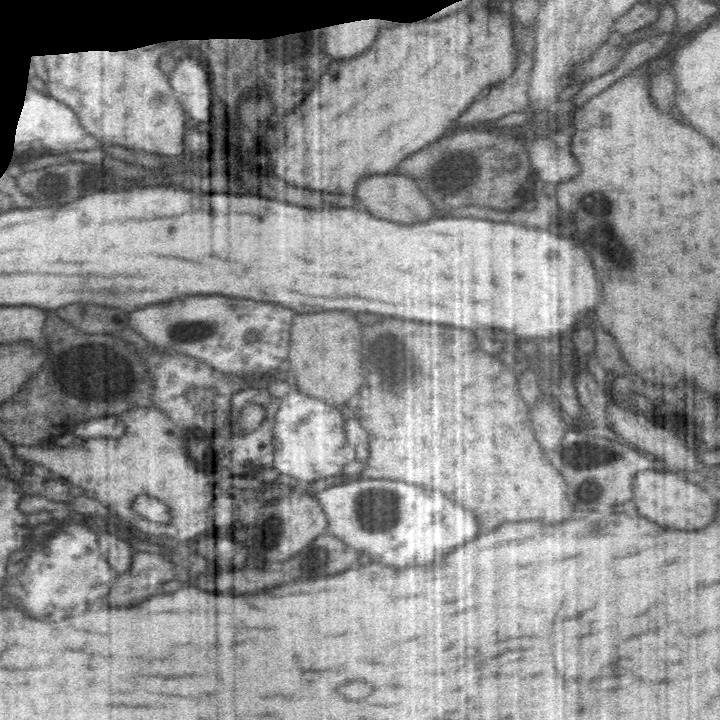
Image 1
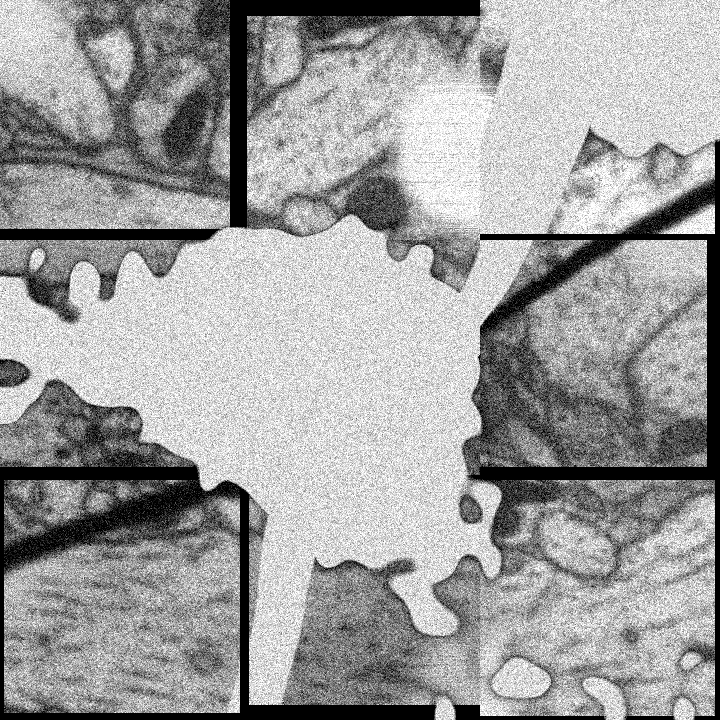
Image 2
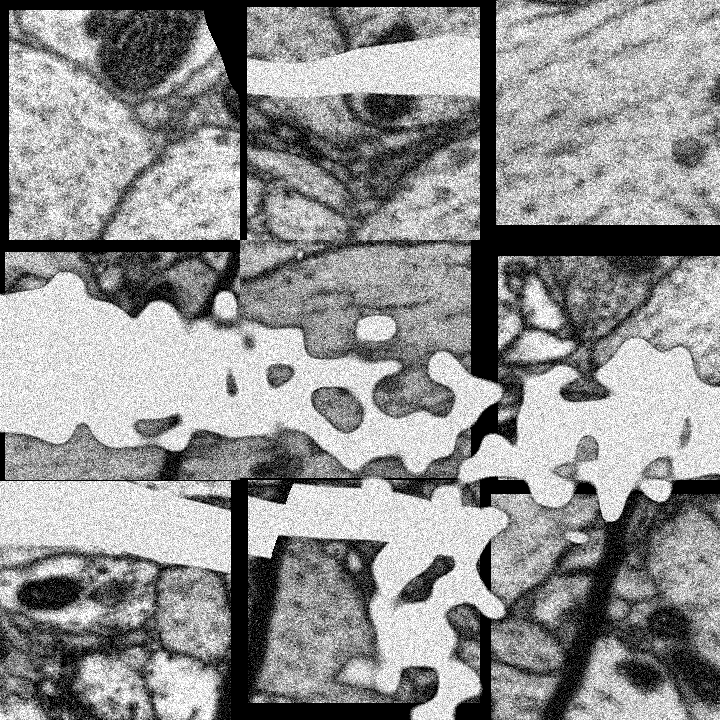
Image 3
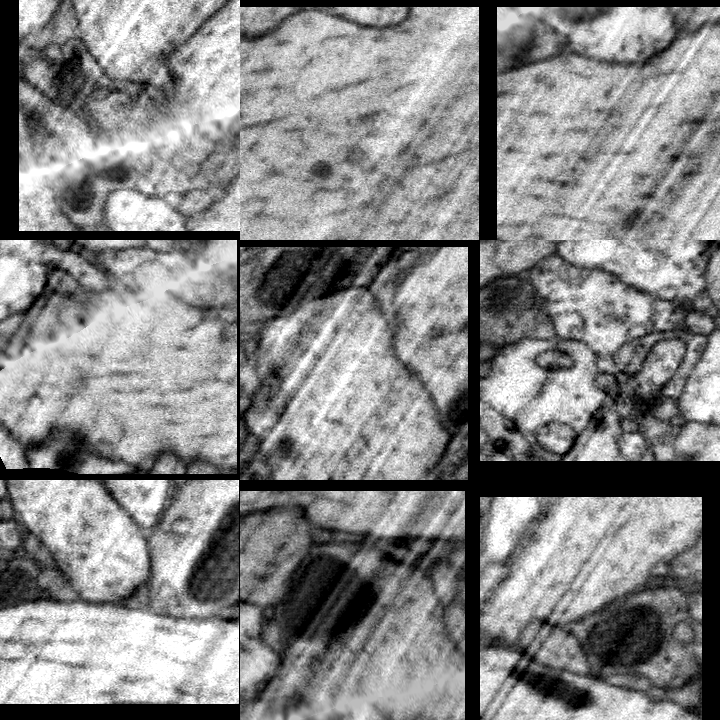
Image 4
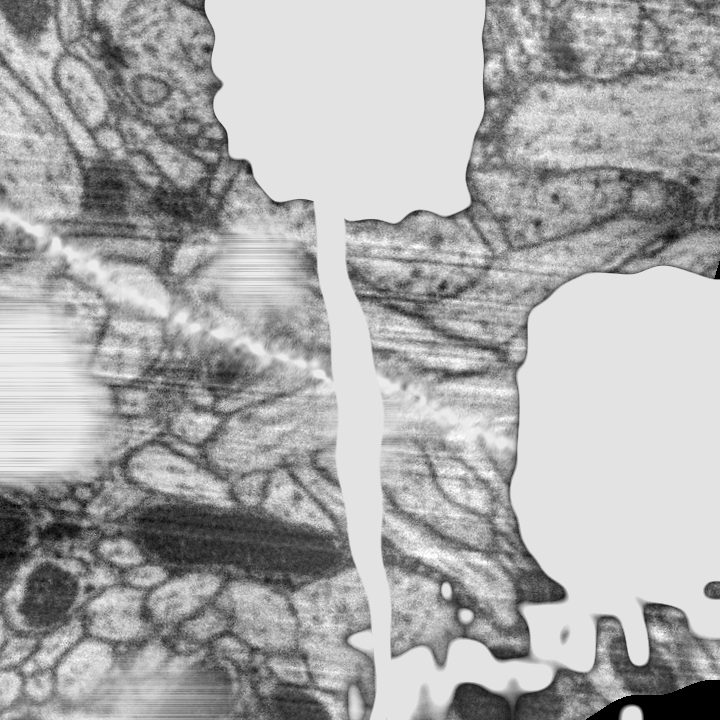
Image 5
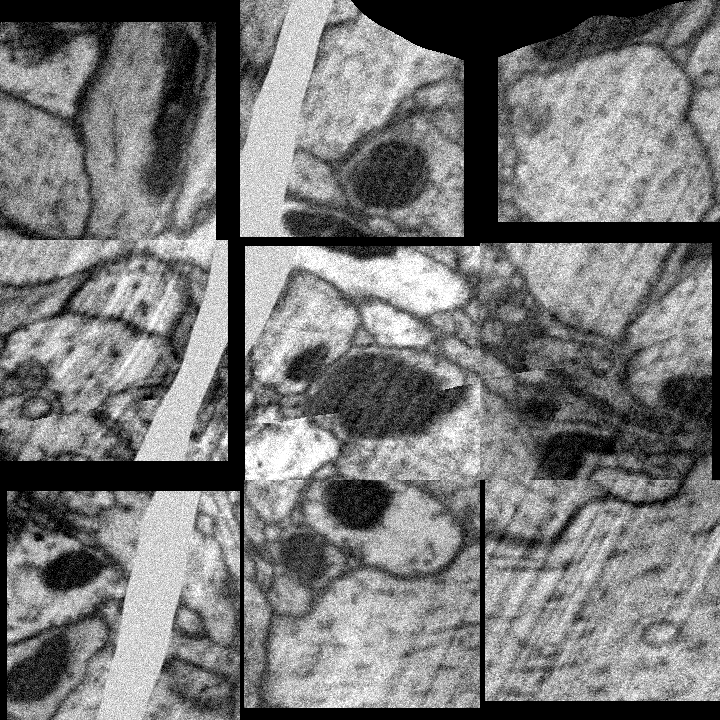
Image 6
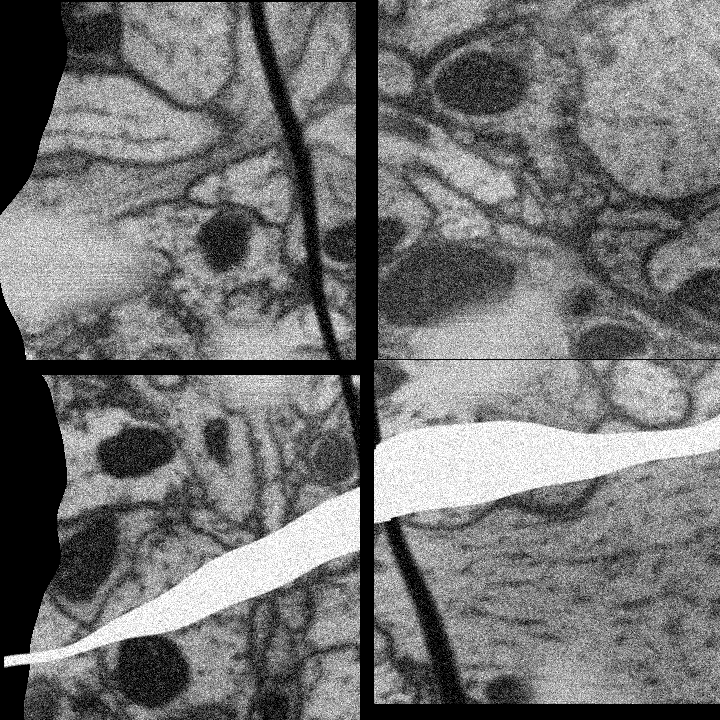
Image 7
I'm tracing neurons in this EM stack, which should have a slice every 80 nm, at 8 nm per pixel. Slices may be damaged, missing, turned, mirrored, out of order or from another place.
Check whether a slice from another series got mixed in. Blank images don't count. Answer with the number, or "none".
5

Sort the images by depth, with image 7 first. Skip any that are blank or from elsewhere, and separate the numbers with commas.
7, 6, 4, 2, 1, 3

